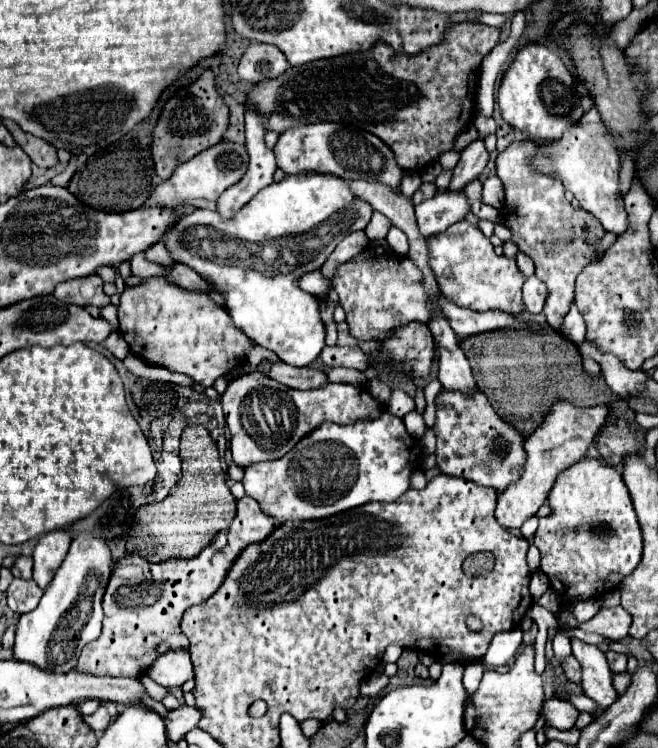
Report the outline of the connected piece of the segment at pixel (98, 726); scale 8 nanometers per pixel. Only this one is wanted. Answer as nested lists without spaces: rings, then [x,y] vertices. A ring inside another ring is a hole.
[[[99,706],[91,716],[85,716],[85,722],[95,730],[95,732],[105,732],[111,724],[111,716],[107,714],[107,710],[103,706]]]

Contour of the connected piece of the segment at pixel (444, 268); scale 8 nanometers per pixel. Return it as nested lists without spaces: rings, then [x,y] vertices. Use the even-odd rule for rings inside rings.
[[[457,222],[447,228],[447,232],[427,238],[427,242],[431,244],[431,268],[435,272],[435,280],[451,304],[473,308],[477,312],[503,310],[521,314],[525,310],[521,300],[521,286],[525,276],[519,272],[515,260],[497,256],[493,252],[491,242],[483,236],[479,226]]]

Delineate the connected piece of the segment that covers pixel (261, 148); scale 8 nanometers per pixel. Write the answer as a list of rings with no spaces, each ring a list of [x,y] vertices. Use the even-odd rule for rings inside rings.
[[[255,106],[247,108],[245,110],[245,138],[247,138],[245,146],[247,146],[247,152],[249,152],[251,160],[249,160],[247,174],[235,186],[227,188],[217,200],[217,210],[227,218],[235,216],[235,212],[239,212],[239,208],[243,204],[247,204],[261,188],[265,188],[273,182],[273,174],[277,170],[277,160],[275,160],[275,152],[271,148],[267,148],[267,144],[265,144],[265,132],[267,132],[267,128],[265,128],[265,122],[263,122],[263,114]]]

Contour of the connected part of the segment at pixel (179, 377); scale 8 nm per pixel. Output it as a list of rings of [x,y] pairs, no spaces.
[[[128,354],[123,363],[129,372],[137,377],[151,380],[151,382],[169,382],[181,386],[192,386],[194,384],[194,381],[187,375],[149,365],[139,356],[135,356],[135,354]]]

